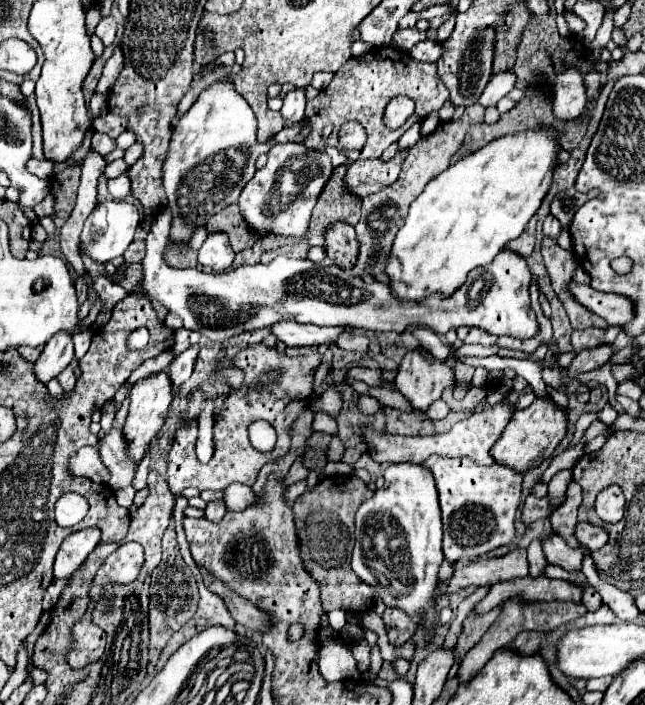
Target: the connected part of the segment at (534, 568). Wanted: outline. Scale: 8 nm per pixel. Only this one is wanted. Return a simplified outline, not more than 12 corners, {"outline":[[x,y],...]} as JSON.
{"outline":[[532,541],[528,547],[530,575],[544,573],[546,559],[540,541]]}

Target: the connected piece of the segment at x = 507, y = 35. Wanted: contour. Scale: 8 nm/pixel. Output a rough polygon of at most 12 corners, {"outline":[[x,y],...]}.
{"outline":[[518,3],[494,23],[494,73],[514,67],[530,19]]}

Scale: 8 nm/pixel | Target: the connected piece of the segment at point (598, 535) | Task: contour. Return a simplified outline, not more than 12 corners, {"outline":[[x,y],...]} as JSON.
{"outline":[[576,523],[578,543],[590,551],[604,547],[608,533],[590,523]]}

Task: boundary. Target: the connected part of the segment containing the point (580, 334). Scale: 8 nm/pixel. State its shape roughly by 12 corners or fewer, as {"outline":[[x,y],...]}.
{"outline":[[620,327],[574,331],[576,351],[614,343]]}

